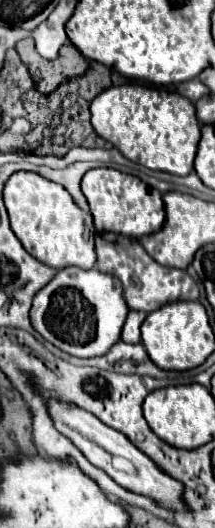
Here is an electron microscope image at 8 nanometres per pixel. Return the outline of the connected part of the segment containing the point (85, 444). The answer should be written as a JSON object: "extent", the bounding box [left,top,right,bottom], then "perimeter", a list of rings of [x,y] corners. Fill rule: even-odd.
{"extent":[47,399,185,511],"perimeter":[[[47,399],[49,401],[49,413],[55,421],[55,427],[69,437],[79,449],[81,453],[99,469],[103,469],[111,479],[115,479],[121,487],[131,489],[135,493],[153,497],[159,505],[167,507],[169,511],[181,511],[185,509],[185,505],[181,503],[181,491],[183,485],[175,479],[171,479],[169,475],[165,475],[163,471],[157,469],[157,465],[143,455],[135,445],[131,445],[131,441],[127,441],[127,437],[107,425],[103,425],[97,417],[93,417],[91,413],[77,409],[77,407],[67,407],[55,399]]]}

